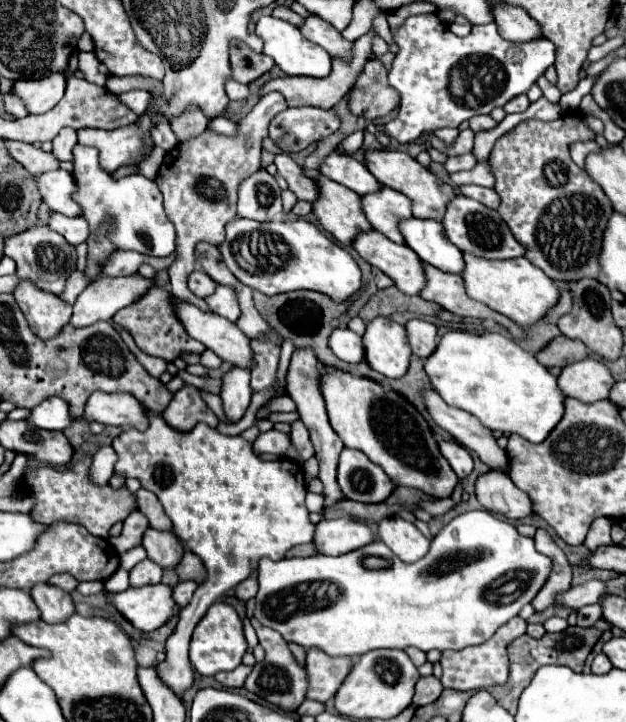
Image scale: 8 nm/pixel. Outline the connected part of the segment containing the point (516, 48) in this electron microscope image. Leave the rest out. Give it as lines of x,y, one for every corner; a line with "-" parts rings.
436,13
419,14
413,15
413,17
407,17
407,19
403,21
403,25
393,33
393,41
399,45
399,53
395,55
393,67
391,67
391,71
389,71
389,85
399,93
401,101
399,101
397,117
391,119
389,125
385,125
385,133
391,135
391,137
395,137
399,143
411,143
411,141
415,141
415,139
417,139
421,133
425,133
425,131
435,131
435,129
441,129
441,127
459,127
461,121
467,121
467,119
471,119
473,115
491,113
495,107
503,107
509,99
513,99
513,97
517,97
517,95
521,95
521,93
527,93
527,89
537,81
537,77
543,75
545,69
547,69
549,65
555,63
555,45
553,45
549,39
545,39
545,37
539,37
539,39
533,39
533,41
525,41
525,43
505,41
505,39
501,39
501,35
497,33
495,23
477,25
477,27
473,27
471,35
467,35
467,37
457,37
455,33
451,33
451,31
447,29
447,25
445,25
443,21
439,21
439,17
437,17

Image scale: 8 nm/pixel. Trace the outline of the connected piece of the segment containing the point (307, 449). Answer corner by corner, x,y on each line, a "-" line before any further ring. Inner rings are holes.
295,421
291,425
291,429
293,429
291,431
291,443
299,449
299,453
301,453
303,459
311,459
315,455
315,449
313,449
313,443
311,443
307,427
301,421

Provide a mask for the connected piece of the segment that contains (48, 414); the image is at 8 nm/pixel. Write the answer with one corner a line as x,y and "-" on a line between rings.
51,397
49,401
43,401
35,409
31,409
31,415
27,417
27,421
37,425
39,429
63,431
75,421
75,417
71,417
67,401
63,401
61,397

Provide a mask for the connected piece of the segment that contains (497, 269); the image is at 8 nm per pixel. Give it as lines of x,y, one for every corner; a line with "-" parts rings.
463,253
463,259
465,259
465,269
461,277
465,281
467,295
523,327
541,321
541,317
559,299
559,289
555,281
551,281
539,267
531,265
525,257
493,261
493,259
473,255
473,253

